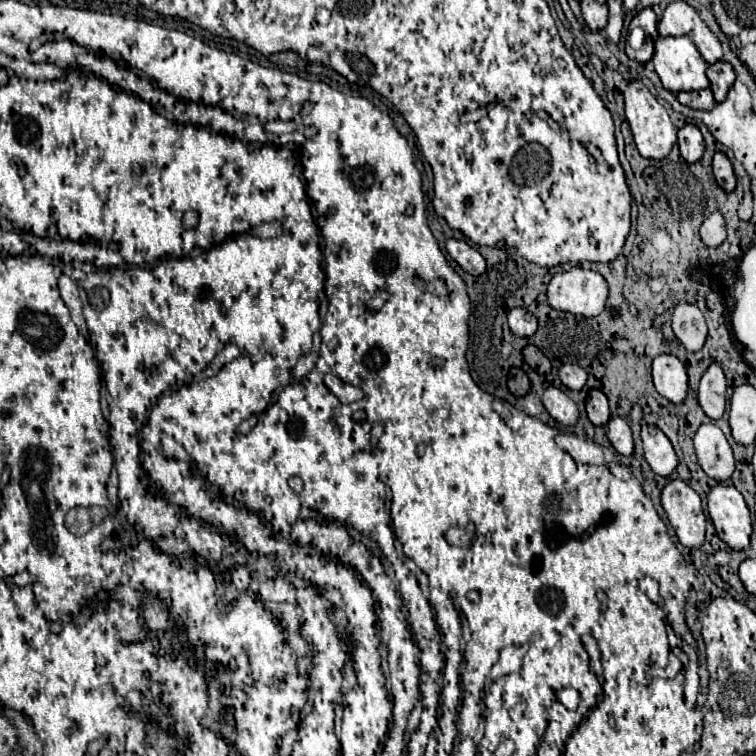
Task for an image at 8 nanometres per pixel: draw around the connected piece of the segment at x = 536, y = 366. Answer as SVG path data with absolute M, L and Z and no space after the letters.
M525 346L523 348L523 358L525 358L525 364L529 364L537 374L547 374L551 370L551 362L535 346Z

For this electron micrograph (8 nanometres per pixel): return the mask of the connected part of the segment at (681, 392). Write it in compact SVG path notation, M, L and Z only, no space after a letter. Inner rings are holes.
M673 354L653 358L653 384L657 392L673 404L681 404L687 396L687 372Z

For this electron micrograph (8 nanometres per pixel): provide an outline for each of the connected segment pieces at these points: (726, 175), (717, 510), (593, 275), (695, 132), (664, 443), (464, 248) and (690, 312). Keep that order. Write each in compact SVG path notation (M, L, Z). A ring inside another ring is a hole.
M717 152L713 158L713 174L717 184L725 190L725 192L733 192L735 190L735 172L733 172L733 164L729 162L729 158L723 152Z
M715 486L707 496L707 508L717 536L733 550L745 550L751 536L751 514L735 486Z
M573 268L555 274L547 288L551 308L575 316L599 316L607 300L607 282L601 274L585 268Z
M687 124L679 130L679 150L687 162L701 160L705 152L705 142L703 142L703 134L695 124Z
M643 426L641 440L645 448L645 460L659 476L669 476L677 468L677 456L669 438L657 426Z
M451 238L451 240L447 240L445 248L447 248L449 256L451 256L467 274L479 276L479 274L485 272L485 260L483 260L483 256L481 256L473 246L469 246L467 242Z
M679 304L673 312L673 332L689 352L699 352L707 338L707 324L693 304Z

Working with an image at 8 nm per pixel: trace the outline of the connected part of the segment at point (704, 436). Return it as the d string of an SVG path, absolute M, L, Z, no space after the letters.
M701 424L699 430L695 432L695 454L699 460L699 466L709 478L715 480L727 480L731 478L735 470L735 460L733 460L733 450L715 424Z

